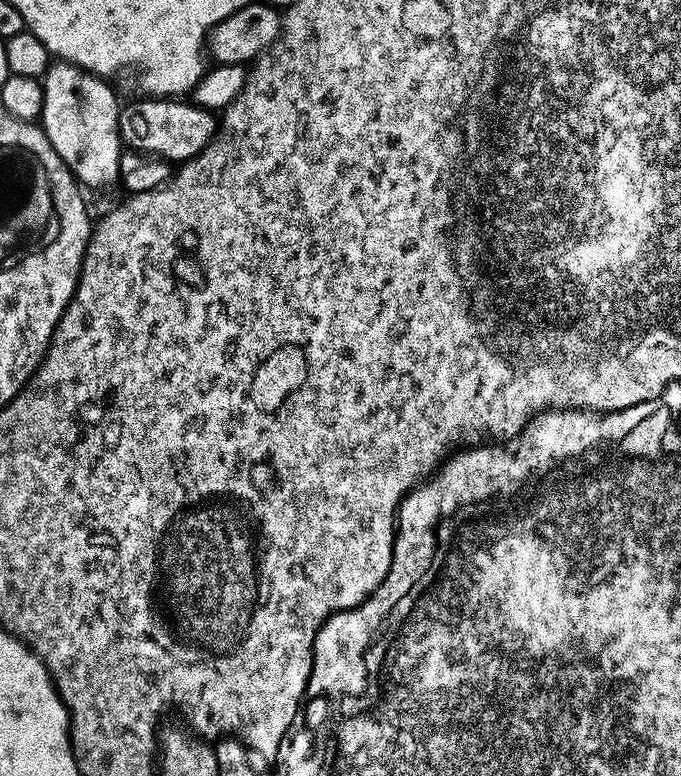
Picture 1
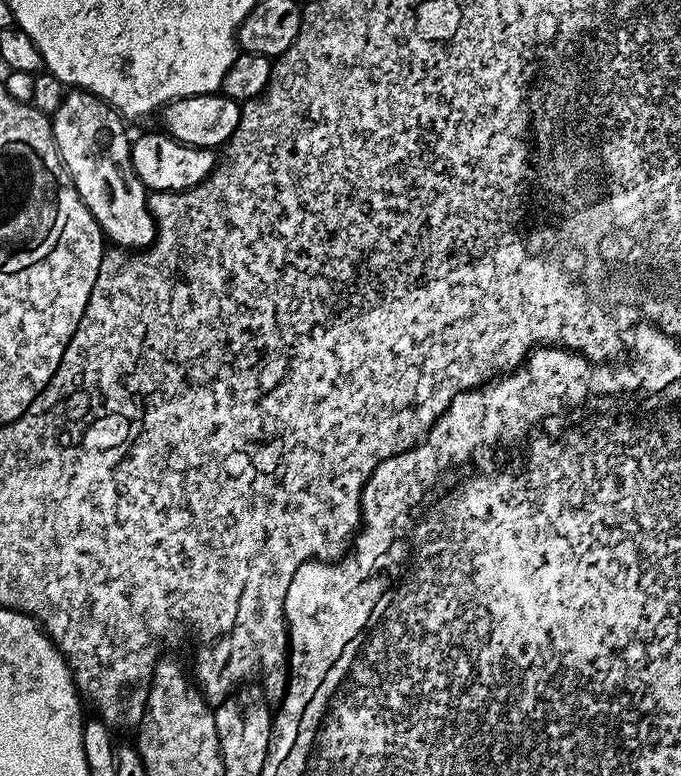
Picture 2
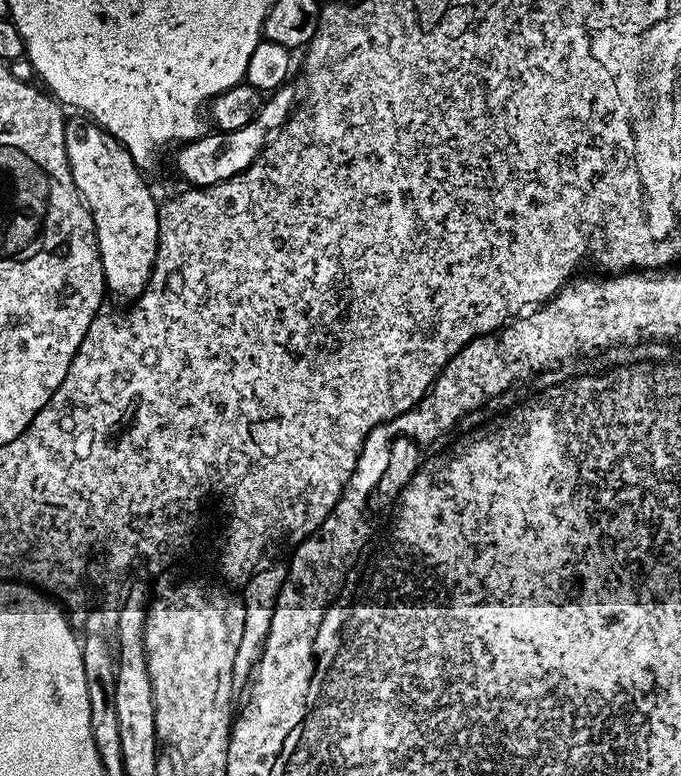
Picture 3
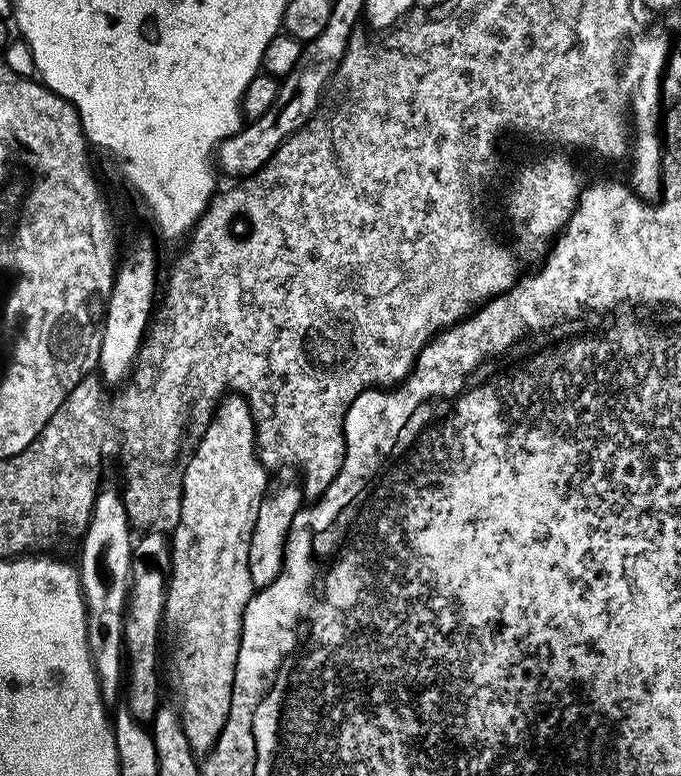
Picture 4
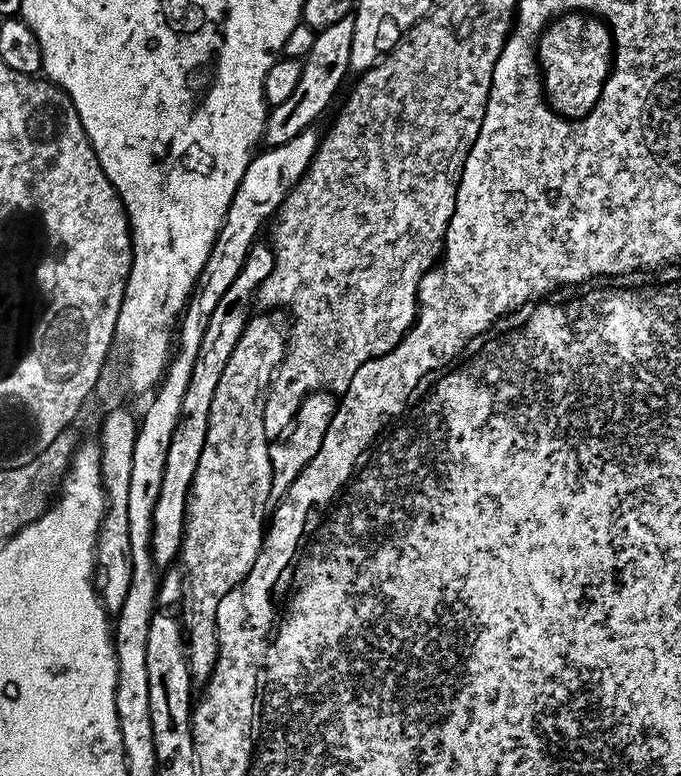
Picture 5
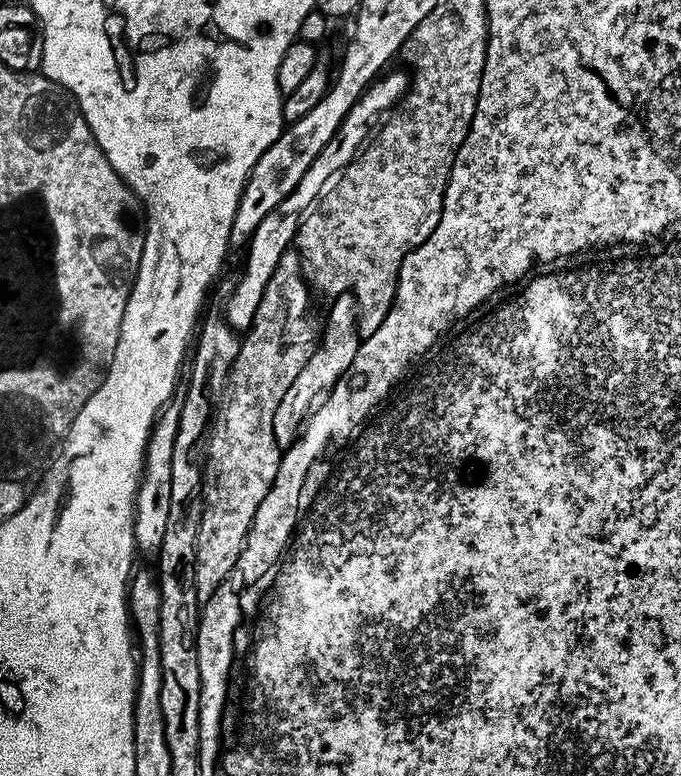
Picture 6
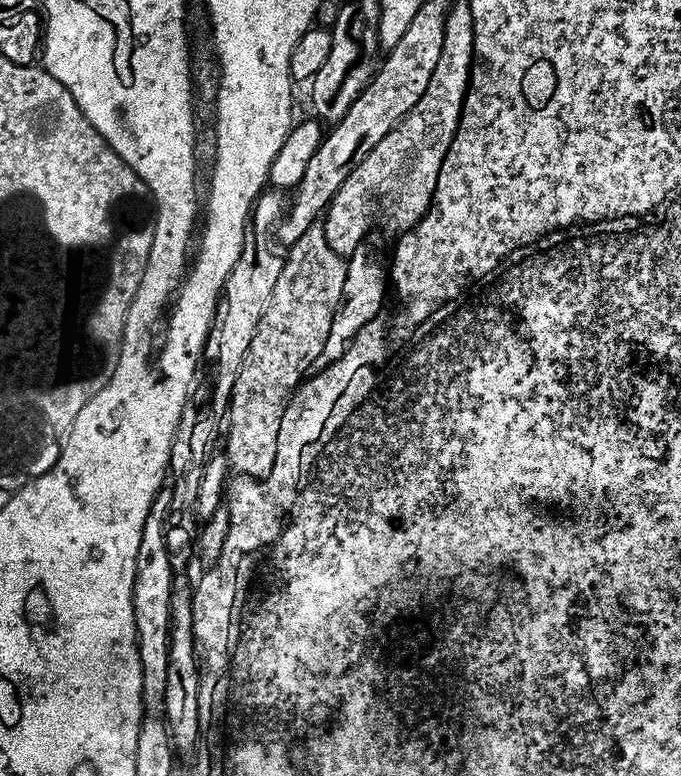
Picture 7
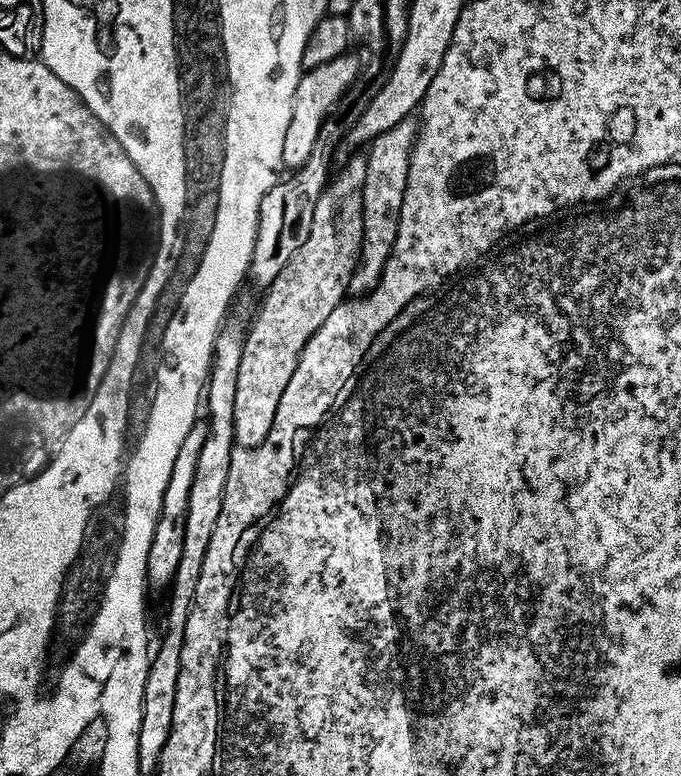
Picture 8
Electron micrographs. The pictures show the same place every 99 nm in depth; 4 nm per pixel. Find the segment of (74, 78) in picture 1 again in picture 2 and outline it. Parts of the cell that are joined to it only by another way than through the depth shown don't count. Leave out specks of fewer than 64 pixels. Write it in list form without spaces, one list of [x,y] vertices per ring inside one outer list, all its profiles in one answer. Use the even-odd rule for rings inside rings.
[[[79,90],[65,91],[64,101],[51,113],[52,133],[64,169],[70,174],[82,202],[98,222],[109,241],[120,250],[147,250],[156,241],[156,222],[148,208],[149,193],[132,165],[132,140],[124,129],[125,117],[115,112],[104,100]]]

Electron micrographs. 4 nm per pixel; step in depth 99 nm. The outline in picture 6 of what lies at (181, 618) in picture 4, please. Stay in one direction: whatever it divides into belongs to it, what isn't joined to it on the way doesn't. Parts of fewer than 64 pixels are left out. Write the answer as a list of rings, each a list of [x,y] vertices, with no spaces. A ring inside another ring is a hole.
[[[289,250],[282,254],[270,282],[266,282],[266,294],[262,294],[262,302],[258,302],[258,314],[254,314],[254,322],[243,333],[240,353],[232,364],[230,387],[208,437],[208,454],[204,465],[204,513],[202,526],[198,530],[194,570],[196,593],[201,602],[209,600],[230,570],[234,570],[254,522],[254,514],[258,514],[258,506],[262,506],[262,498],[266,498],[272,489],[280,469],[282,450],[274,438],[274,410],[278,410],[282,394],[286,394],[286,390],[290,390],[290,382],[302,374],[302,366],[306,366],[318,344],[318,328],[312,325],[312,304],[308,301],[308,292],[310,284],[301,265],[299,251]]]

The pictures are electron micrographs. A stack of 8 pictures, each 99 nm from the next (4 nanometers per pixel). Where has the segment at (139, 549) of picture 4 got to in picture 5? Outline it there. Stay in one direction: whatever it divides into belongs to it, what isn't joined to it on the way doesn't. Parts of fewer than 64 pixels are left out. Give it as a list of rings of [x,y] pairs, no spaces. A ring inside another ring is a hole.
[[[257,242],[250,246],[246,254],[246,262],[242,262],[242,270],[238,270],[238,278],[230,282],[226,294],[218,298],[218,306],[214,306],[214,314],[210,314],[210,322],[206,322],[206,334],[202,334],[202,346],[198,346],[198,358],[194,358],[194,370],[190,374],[190,386],[186,386],[186,395],[182,397],[182,410],[178,414],[178,424],[174,426],[174,436],[170,438],[170,448],[166,450],[166,470],[162,470],[162,490],[158,492],[158,502],[154,504],[152,519],[152,557],[157,568],[164,570],[177,563],[180,544],[184,540],[184,516],[188,512],[188,492],[192,489],[194,470],[198,470],[198,458],[202,458],[202,446],[206,446],[206,430],[210,426],[210,402],[214,402],[214,390],[218,390],[218,382],[222,378],[222,370],[226,370],[226,362],[230,362],[230,354],[234,354],[234,346],[238,346],[238,338],[246,330],[253,311],[252,300],[257,299],[262,282],[274,270],[276,255],[272,253],[271,243]]]

